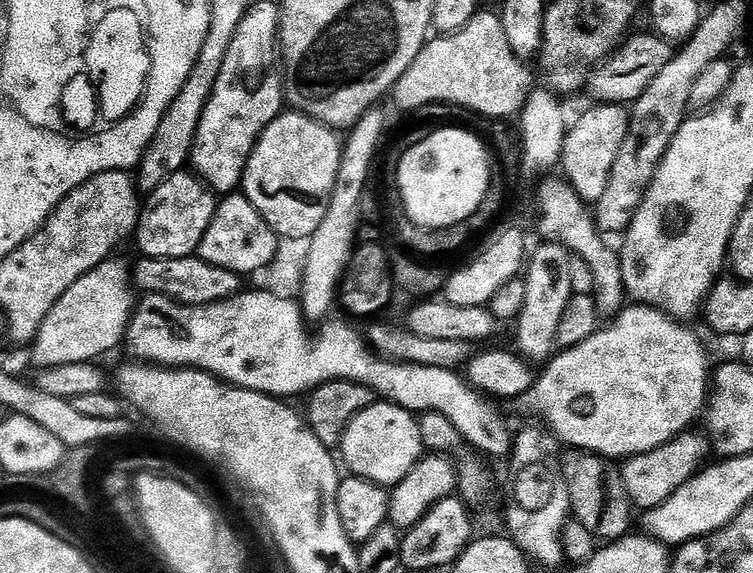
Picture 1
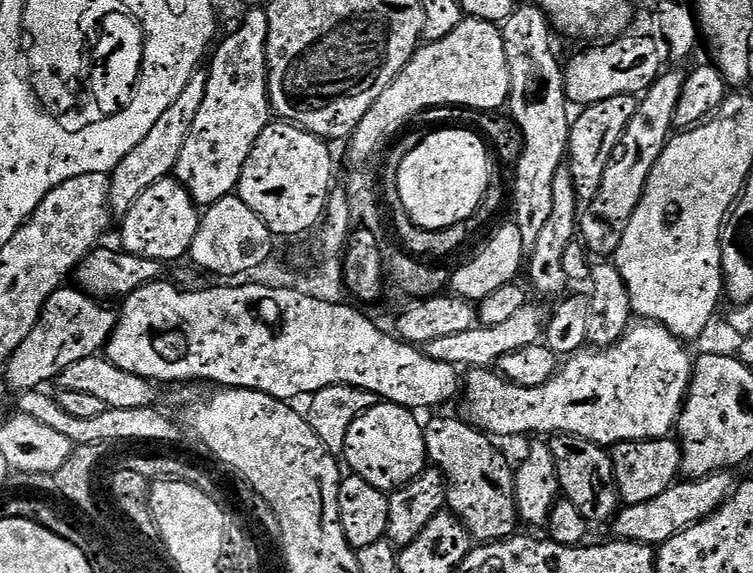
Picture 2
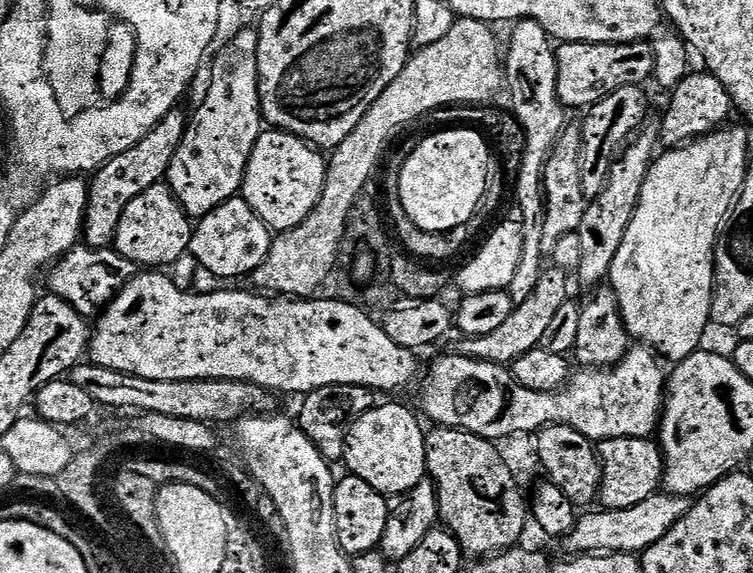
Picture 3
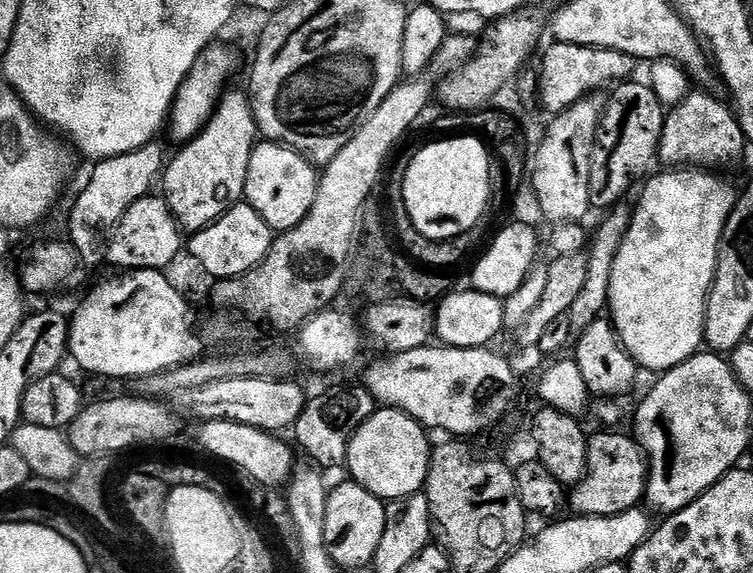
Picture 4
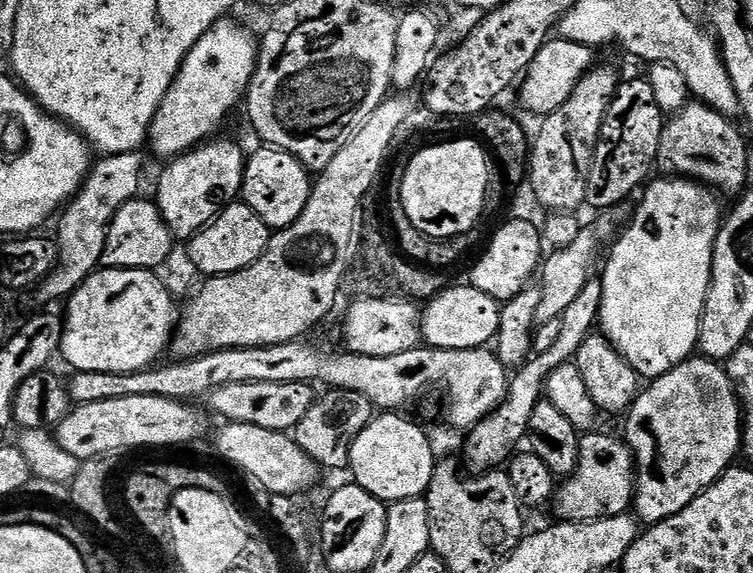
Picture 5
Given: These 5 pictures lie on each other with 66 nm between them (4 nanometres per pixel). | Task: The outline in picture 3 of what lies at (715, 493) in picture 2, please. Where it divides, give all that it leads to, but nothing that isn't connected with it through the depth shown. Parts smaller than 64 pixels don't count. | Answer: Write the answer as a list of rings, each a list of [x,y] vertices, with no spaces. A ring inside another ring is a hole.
[[[657,494],[646,498],[646,502],[638,502],[638,506],[630,506],[626,510],[585,511],[566,537],[569,548],[567,551],[572,554],[642,554],[654,542],[658,542],[658,538],[662,538],[662,534],[666,534],[666,530],[670,530],[674,522],[681,520],[688,513],[689,507],[689,497]]]

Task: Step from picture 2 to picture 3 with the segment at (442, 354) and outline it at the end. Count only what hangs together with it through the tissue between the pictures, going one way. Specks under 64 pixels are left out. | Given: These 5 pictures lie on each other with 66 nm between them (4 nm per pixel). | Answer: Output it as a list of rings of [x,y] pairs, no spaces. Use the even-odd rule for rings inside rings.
[[[555,266],[541,272],[538,286],[534,288],[534,294],[530,294],[530,298],[526,298],[526,302],[515,305],[510,318],[506,318],[506,322],[502,322],[502,326],[498,326],[498,330],[494,330],[491,334],[461,339],[462,342],[458,348],[459,355],[471,360],[508,366],[512,361],[522,358],[522,354],[539,348],[542,334],[553,320],[554,313],[570,299],[568,280],[570,280],[569,273],[563,272]]]

